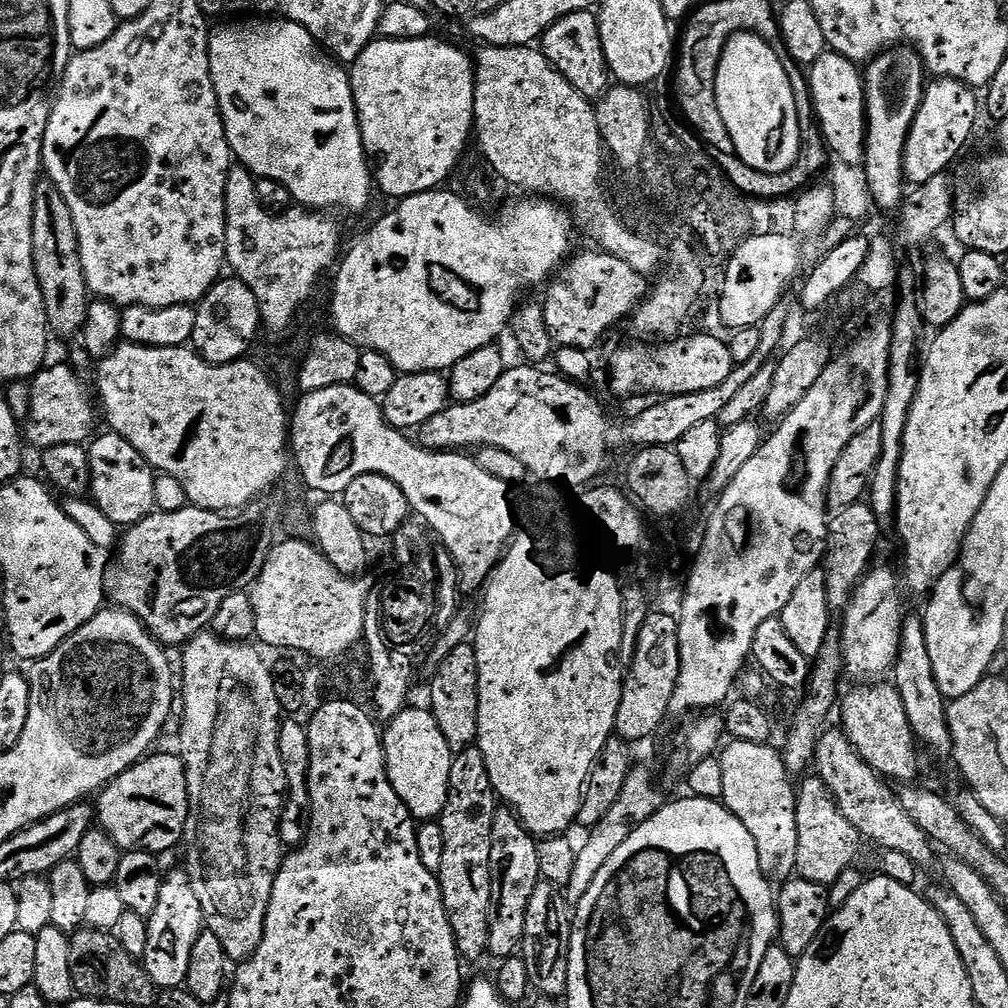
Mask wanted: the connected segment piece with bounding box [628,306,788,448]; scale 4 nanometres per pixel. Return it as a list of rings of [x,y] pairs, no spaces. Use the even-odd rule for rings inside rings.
[[[784,306],[778,307],[764,319],[764,323],[760,328],[762,346],[758,346],[758,351],[754,354],[754,358],[750,358],[750,362],[735,365],[730,378],[726,378],[726,382],[722,382],[722,386],[710,386],[710,390],[698,390],[694,394],[678,394],[677,396],[666,396],[657,399],[652,402],[649,408],[642,409],[629,422],[629,438],[636,443],[636,446],[666,448],[675,446],[692,427],[698,426],[698,422],[719,418],[722,410],[737,397],[738,390],[742,390],[742,386],[746,386],[746,382],[750,382],[750,378],[754,378],[754,374],[758,374],[764,366],[773,363],[774,357],[781,351],[780,343],[784,340],[784,327],[788,324],[786,308]]]

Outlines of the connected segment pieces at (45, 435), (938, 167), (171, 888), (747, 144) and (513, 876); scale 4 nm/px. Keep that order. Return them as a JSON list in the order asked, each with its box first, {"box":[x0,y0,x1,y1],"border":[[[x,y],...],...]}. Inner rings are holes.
[{"box":[22,363,98,450],"border":[[[70,363],[51,364],[41,368],[30,381],[30,414],[22,428],[23,439],[29,445],[32,443],[36,450],[63,444],[87,445],[97,431],[98,408],[94,403],[93,393],[92,396],[88,393],[87,386],[83,384],[85,381]]]},{"box":[904,78,977,185],"border":[[[936,78],[927,85],[924,105],[914,118],[904,151],[904,179],[909,185],[925,184],[930,178],[949,171],[948,167],[967,146],[976,128],[976,96],[977,93],[960,80]]]},{"box":[142,871,206,989],"border":[[[187,871],[167,873],[158,894],[158,906],[154,914],[147,917],[148,941],[142,965],[149,972],[157,989],[179,988],[186,985],[186,970],[190,970],[190,954],[194,951],[194,942],[206,931],[202,902],[194,894]]]},{"box":[716,32,800,175],"border":[[[752,32],[733,34],[718,62],[716,97],[722,114],[719,123],[728,131],[731,147],[742,162],[768,175],[780,175],[794,166],[800,156],[798,110],[777,49]]]},{"box":[488,806,541,962],"border":[[[507,806],[497,807],[494,814],[494,830],[492,831],[492,845],[490,846],[490,866],[492,867],[492,898],[494,907],[492,910],[492,921],[490,922],[490,942],[488,943],[488,956],[494,958],[497,956],[497,961],[503,962],[509,960],[514,955],[517,955],[524,947],[524,931],[526,930],[526,906],[530,906],[530,897],[534,895],[534,890],[541,882],[540,868],[539,868],[539,843],[537,837],[529,832],[528,827],[521,822],[520,817]]]}]

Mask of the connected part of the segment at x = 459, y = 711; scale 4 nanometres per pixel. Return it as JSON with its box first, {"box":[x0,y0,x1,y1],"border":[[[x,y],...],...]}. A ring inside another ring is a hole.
{"box":[430,642,478,753],"border":[[[469,642],[450,650],[432,675],[430,711],[442,730],[442,738],[453,753],[473,747],[478,738],[478,654],[475,643]]]}

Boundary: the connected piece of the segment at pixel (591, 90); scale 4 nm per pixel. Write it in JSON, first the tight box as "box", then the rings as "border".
{"box":[542,11,610,98],"border":[[[595,11],[566,14],[561,20],[554,22],[554,26],[550,26],[543,34],[542,51],[545,58],[565,76],[574,90],[589,98],[599,98],[608,91],[610,73],[606,54],[602,50],[600,22]]]}

